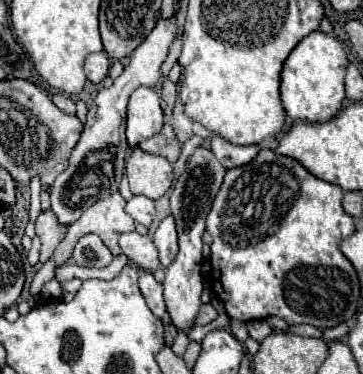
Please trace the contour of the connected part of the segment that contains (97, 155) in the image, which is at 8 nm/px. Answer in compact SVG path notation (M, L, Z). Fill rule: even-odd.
M175 19L157 21L155 29L147 35L147 39L133 51L129 67L123 69L123 73L113 81L109 89L101 89L97 93L93 107L89 107L81 139L71 151L69 167L55 179L51 187L51 211L57 215L59 223L69 227L83 215L83 211L87 211L87 207L117 191L125 169L125 153L129 149L125 139L127 99L137 87L153 87L159 81L159 69L167 57L175 27Z

